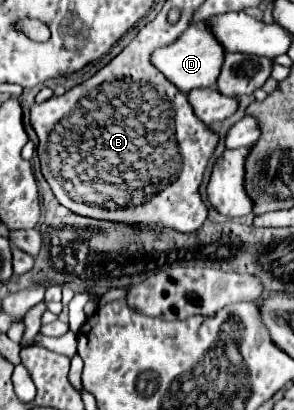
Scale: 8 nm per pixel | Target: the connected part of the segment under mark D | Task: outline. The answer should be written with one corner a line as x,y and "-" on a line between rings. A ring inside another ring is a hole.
200,21
192,27
188,27
172,45
158,47
152,53
150,61
160,73
164,73
164,77
168,81
172,81
172,85
182,89
182,93
188,93
190,89
196,89
196,87
216,87
216,79
218,79
220,67
224,63
224,49
212,37
210,29
204,25
204,21

